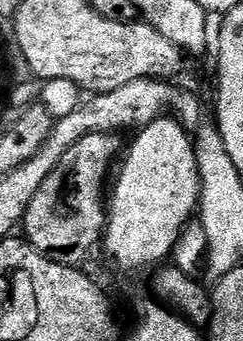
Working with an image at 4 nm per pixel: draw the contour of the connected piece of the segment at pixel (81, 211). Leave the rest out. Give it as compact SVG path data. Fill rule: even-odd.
M116 132L83 135L83 139L63 155L63 163L43 179L43 187L35 191L35 199L31 199L25 212L23 237L47 259L77 267L96 245L98 248L105 231L111 170L123 153L118 137Z

